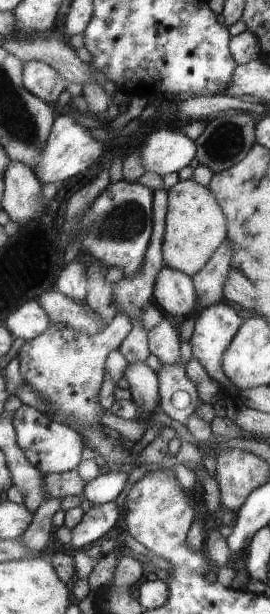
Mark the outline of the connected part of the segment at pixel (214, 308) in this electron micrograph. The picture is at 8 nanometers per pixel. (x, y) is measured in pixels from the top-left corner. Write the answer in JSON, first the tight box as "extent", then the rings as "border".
{"extent":[188,302,243,392],"border":[[[218,302],[217,304],[202,308],[194,316],[194,331],[188,340],[192,348],[192,357],[203,366],[205,372],[213,382],[216,381],[219,386],[227,390],[233,389],[234,392],[239,392],[239,389],[234,387],[230,380],[227,380],[221,362],[226,346],[233,340],[234,334],[238,332],[243,319],[225,302]]]}

